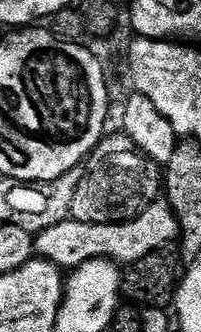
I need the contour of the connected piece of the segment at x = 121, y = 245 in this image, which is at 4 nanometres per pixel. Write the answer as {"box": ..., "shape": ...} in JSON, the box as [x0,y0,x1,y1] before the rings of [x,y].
{"box":[34,200,180,268],"shape":[[[159,200],[144,208],[144,212],[140,212],[140,216],[136,216],[131,222],[84,224],[67,220],[47,230],[37,231],[34,253],[39,259],[52,262],[59,268],[75,268],[93,258],[106,258],[117,264],[132,264],[152,252],[177,243],[179,238],[180,231],[174,209],[169,202]]]}

